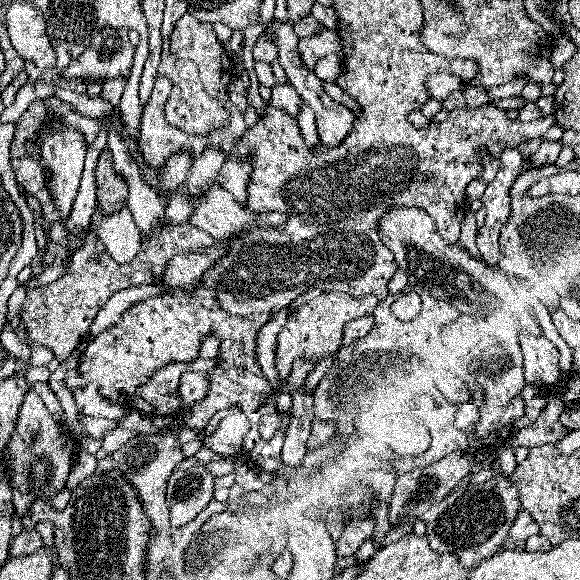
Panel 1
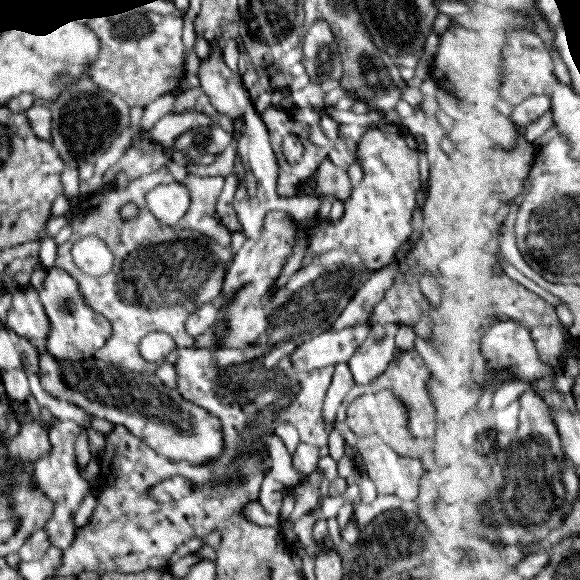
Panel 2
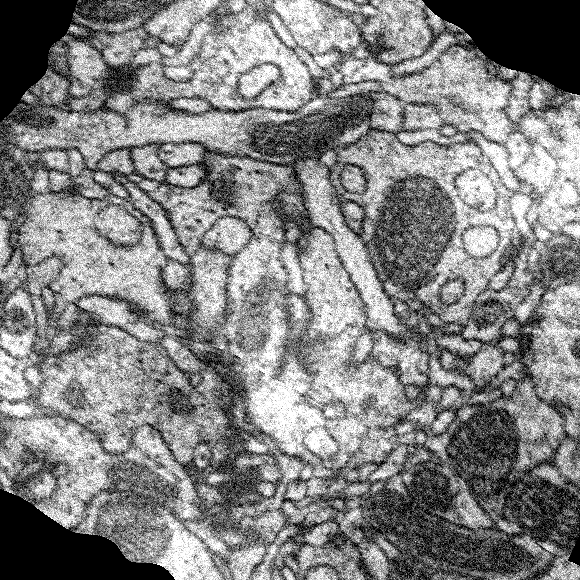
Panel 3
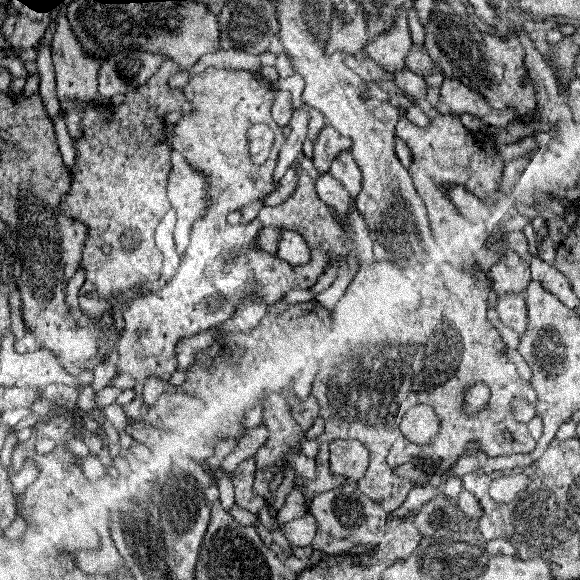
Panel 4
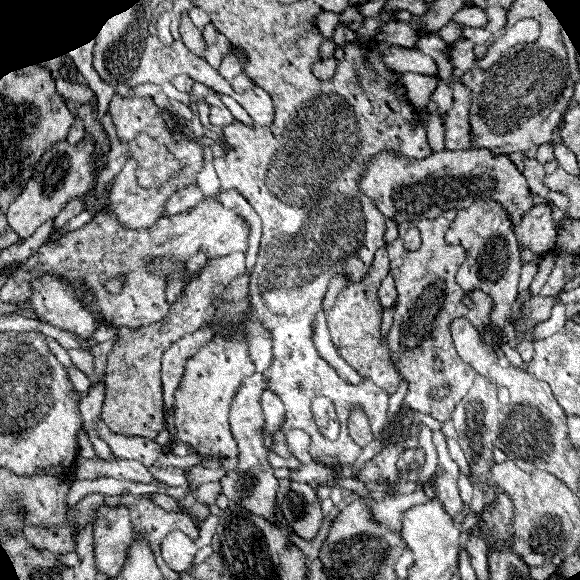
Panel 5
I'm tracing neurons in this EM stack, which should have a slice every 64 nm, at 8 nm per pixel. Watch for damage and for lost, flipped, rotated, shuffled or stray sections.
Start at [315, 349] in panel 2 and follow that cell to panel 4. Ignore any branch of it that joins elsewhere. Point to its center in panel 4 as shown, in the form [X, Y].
[294, 249]

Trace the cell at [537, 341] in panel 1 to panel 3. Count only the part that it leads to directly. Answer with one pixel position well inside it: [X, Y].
[415, 118]

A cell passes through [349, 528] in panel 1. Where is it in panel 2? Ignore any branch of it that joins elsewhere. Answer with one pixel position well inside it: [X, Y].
[185, 100]

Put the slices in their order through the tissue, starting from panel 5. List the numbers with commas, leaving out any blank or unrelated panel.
5, 1, 2, 3, 4

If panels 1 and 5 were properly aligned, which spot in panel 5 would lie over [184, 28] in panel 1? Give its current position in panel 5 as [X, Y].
[120, 106]

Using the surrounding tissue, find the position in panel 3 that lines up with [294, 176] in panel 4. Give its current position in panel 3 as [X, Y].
[164, 202]

